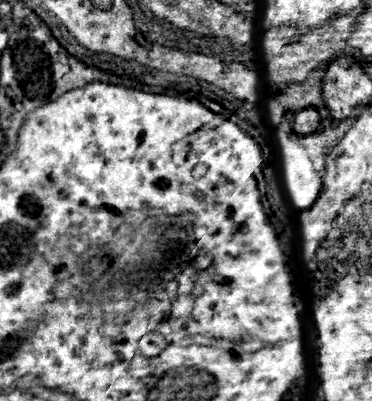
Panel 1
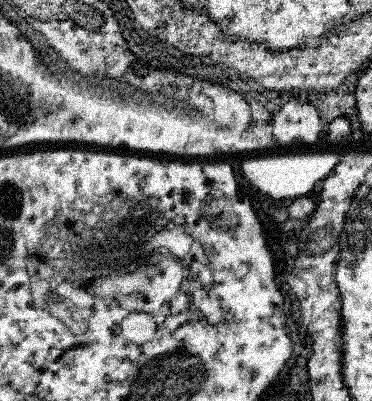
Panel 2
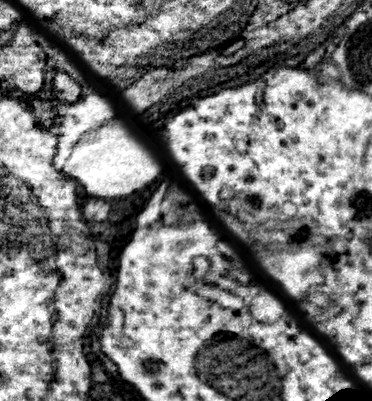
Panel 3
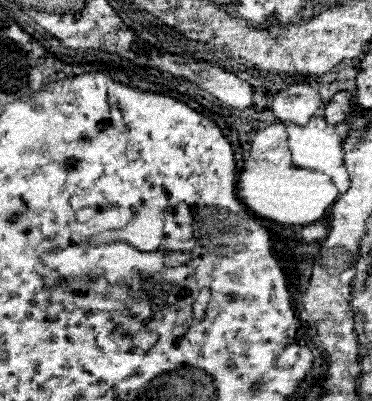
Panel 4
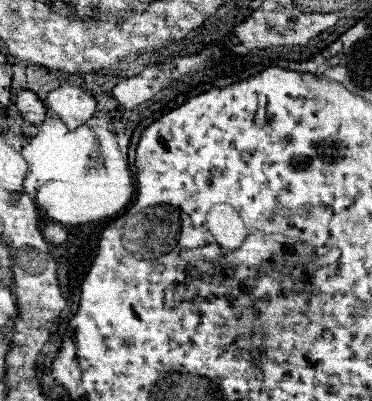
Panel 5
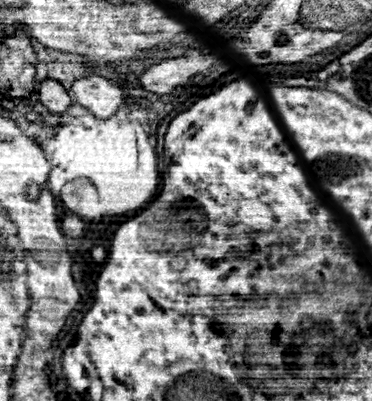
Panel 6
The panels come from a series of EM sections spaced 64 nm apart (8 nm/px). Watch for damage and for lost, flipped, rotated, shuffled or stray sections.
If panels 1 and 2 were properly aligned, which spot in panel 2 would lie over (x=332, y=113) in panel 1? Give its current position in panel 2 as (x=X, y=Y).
(x=359, y=126)

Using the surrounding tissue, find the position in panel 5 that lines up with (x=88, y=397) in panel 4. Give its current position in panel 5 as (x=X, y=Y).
(x=283, y=397)

